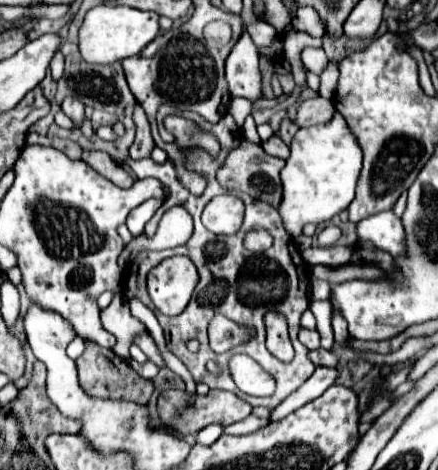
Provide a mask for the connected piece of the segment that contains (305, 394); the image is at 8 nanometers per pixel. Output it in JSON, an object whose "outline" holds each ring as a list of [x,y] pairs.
{"outline":[[[317,366],[315,372],[311,374],[311,378],[297,390],[293,392],[285,402],[281,402],[273,414],[271,414],[271,420],[277,420],[277,418],[285,418],[287,414],[291,414],[295,408],[301,408],[303,404],[307,404],[309,400],[315,400],[319,398],[329,386],[335,384],[335,380],[339,378],[339,372],[337,368],[327,368],[327,366]]]}

